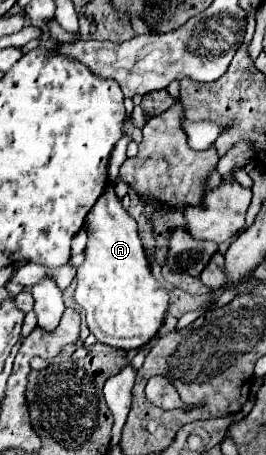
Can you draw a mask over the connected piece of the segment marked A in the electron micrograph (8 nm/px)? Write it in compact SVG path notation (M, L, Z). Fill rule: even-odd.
M113 184L105 188L101 198L95 202L95 206L87 214L85 230L89 234L89 240L85 248L85 260L77 268L75 302L85 310L87 326L99 342L113 346L117 350L135 350L147 344L159 332L159 326L163 324L163 314L167 312L167 306L169 306L169 296L167 292L163 292L161 284L153 278L141 238L137 234L137 222L123 208L121 198L115 194Z

